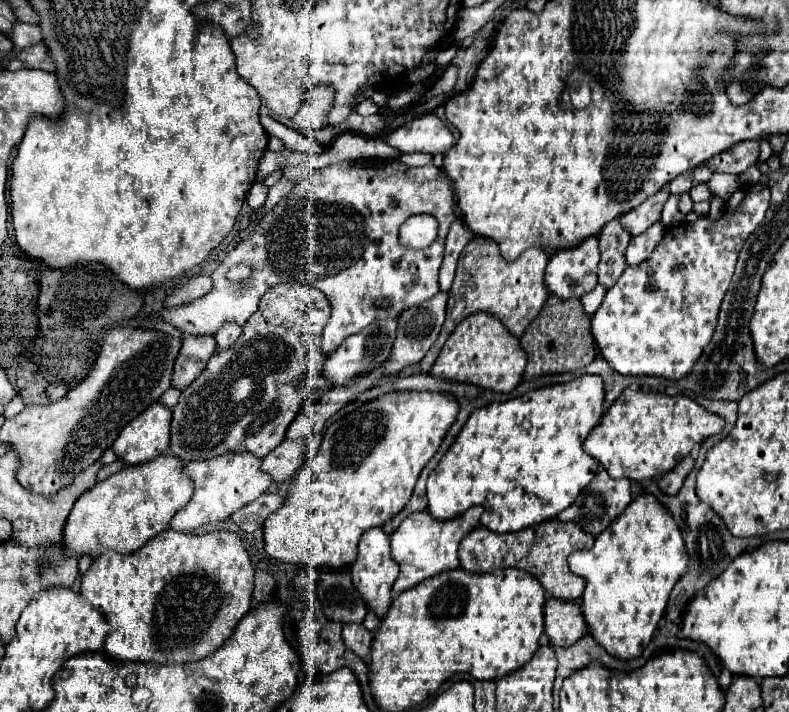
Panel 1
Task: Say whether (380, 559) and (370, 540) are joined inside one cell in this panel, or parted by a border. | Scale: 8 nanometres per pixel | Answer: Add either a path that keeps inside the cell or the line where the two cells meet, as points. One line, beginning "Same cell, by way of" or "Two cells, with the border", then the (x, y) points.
Same cell, by way of (375, 550)

